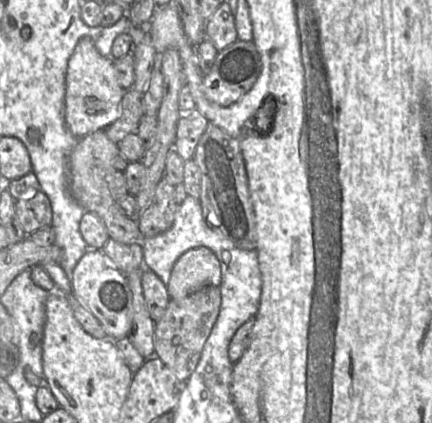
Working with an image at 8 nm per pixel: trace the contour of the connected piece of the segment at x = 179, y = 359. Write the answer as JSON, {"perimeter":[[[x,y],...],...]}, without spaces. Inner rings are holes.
{"perimeter":[[[218,286],[201,287],[181,299],[171,299],[161,319],[155,322],[154,355],[185,382],[194,372],[221,306]]]}

